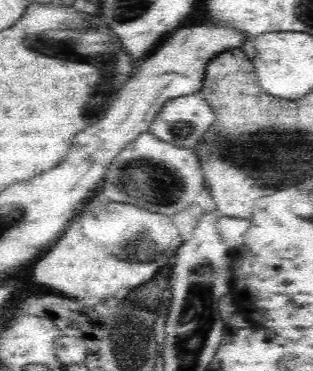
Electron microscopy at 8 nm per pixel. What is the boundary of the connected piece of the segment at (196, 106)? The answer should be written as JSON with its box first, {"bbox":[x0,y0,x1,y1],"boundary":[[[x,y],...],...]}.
{"bbox":[148,91,216,148],"boundary":[[[201,91],[168,101],[148,130],[176,147],[195,148],[215,123],[216,112]]]}

